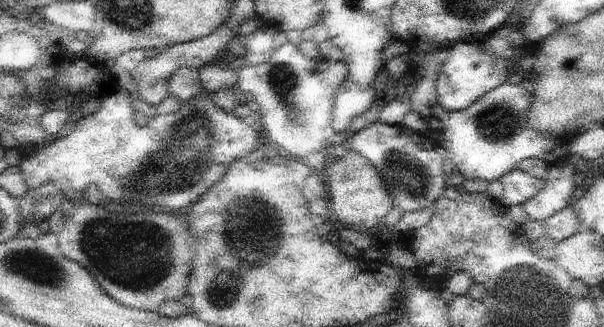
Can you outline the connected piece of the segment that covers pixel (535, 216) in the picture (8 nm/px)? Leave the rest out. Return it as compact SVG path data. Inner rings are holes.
M572 162L549 165L545 186L522 204L530 220L547 220L554 213L570 205L573 191L577 188L574 176L577 174Z

